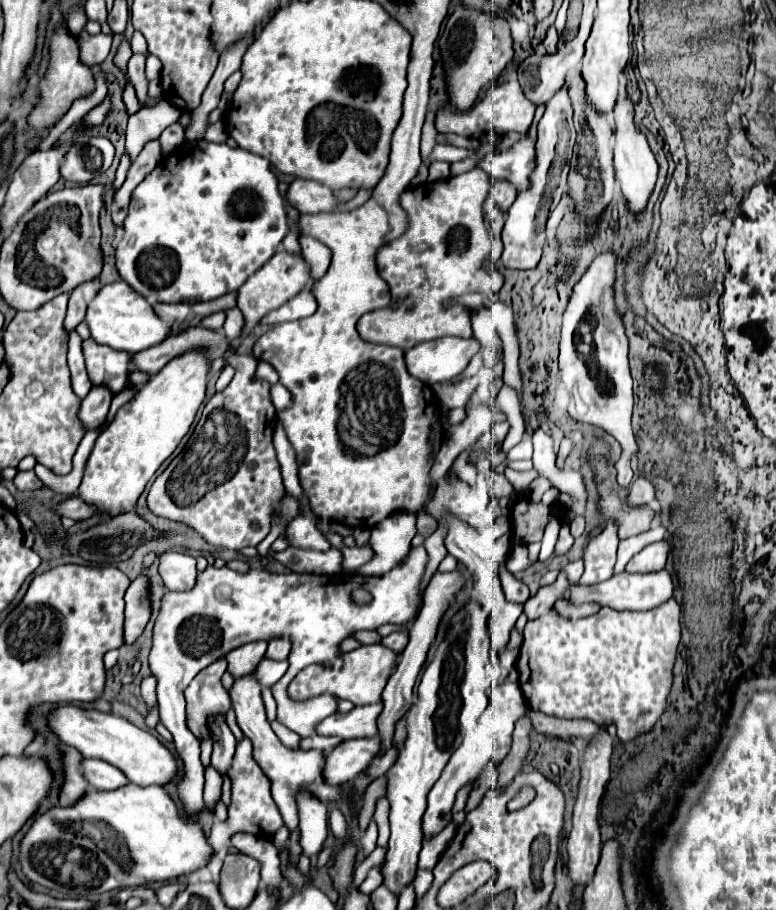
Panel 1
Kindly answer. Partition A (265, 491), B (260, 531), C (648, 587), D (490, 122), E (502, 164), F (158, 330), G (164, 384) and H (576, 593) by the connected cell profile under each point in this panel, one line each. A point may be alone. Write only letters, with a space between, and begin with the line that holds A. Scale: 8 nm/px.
A B
C H
D
E
F
G

